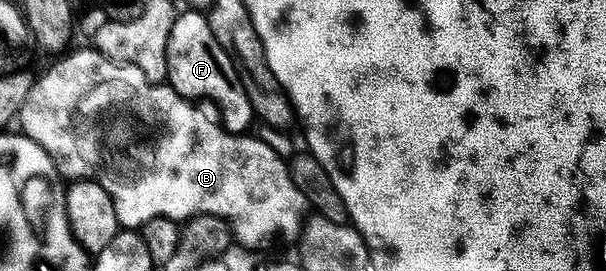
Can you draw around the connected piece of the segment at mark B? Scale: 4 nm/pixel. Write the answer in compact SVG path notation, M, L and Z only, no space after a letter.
M87 47L62 57L57 64L50 65L41 76L33 79L30 94L20 107L19 131L42 146L48 128L44 122L44 108L62 108L64 94L68 96L68 92L84 86L84 80L116 78L122 76L122 72L132 72L132 196L120 196L120 186L118 190L106 190L114 202L121 229L140 230L144 224L159 216L177 222L187 222L193 216L222 216L232 225L233 237L245 248L261 250L274 243L276 235L292 241L300 236L306 223L306 201L290 178L286 160L266 141L255 140L252 134L227 132L202 109L195 108L200 106L180 96L167 83L150 81L138 66L119 64L97 52L95 47Z

